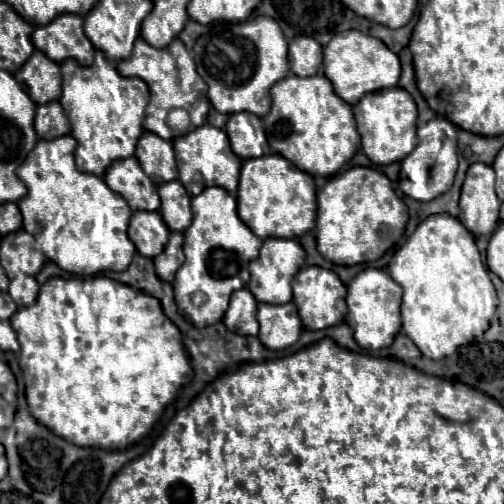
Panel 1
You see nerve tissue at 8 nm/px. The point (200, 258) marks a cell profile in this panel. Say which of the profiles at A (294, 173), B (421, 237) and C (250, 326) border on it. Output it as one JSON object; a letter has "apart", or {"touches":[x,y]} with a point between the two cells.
{"A":{"touches":[244,222]},"B":"apart","C":{"touches":[229,301]}}

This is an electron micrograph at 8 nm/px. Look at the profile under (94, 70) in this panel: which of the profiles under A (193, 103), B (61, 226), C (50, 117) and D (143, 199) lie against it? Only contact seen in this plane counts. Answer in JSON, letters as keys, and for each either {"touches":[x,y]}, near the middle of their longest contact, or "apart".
{"A":{"touches":[147,88]},"B":{"touches":[75,161]},"C":{"touches":[65,115]},"D":{"touches":[116,160]}}

